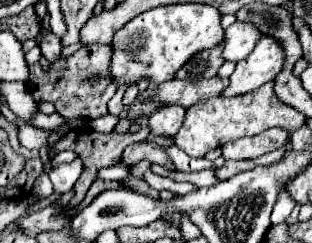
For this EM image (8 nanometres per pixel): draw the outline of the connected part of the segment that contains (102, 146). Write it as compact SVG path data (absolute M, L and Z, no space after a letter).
M149 126L140 128L140 130L135 133L126 132L124 134L116 134L116 132L110 132L108 136L98 134L98 132L94 132L94 130L82 130L82 132L70 130L68 136L64 138L64 142L58 144L58 150L74 150L80 158L84 158L84 166L86 166L86 168L84 168L84 174L82 174L82 176L78 178L78 182L74 184L74 188L72 188L70 192L62 194L62 196L54 202L56 208L60 208L64 214L68 214L68 210L76 208L76 206L84 200L84 196L86 196L90 184L98 178L98 172L100 172L102 168L108 168L108 166L118 164L118 162L120 162L120 156L122 156L122 150L124 150L128 144L145 140L149 133Z

